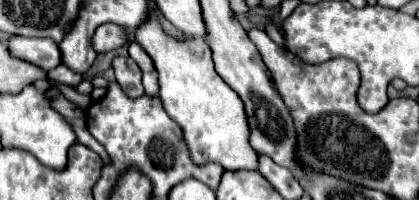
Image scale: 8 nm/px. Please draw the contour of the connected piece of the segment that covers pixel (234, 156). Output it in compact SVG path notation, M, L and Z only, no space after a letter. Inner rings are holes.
M150 18L136 30L136 42L142 44L142 48L148 52L148 56L154 60L154 66L158 70L158 84L160 84L160 100L164 104L164 110L172 120L176 120L184 132L184 140L188 144L190 156L194 164L208 164L216 162L224 170L258 170L256 168L256 156L258 152L248 144L248 120L244 112L244 104L240 96L216 74L212 54L204 38L190 38L184 42L178 42L164 34L160 22L156 18Z

